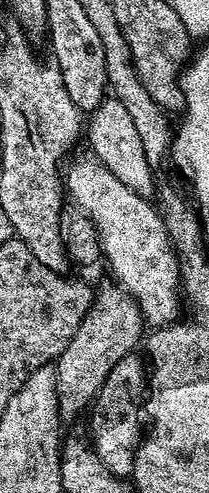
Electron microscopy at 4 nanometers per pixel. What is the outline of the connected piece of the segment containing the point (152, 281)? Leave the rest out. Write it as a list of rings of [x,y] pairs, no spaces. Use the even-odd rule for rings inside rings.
[[[84,154],[68,164],[63,187],[68,198],[70,195],[78,203],[74,204],[92,221],[101,241],[104,262],[109,262],[109,271],[117,278],[116,286],[121,286],[125,290],[122,292],[137,302],[150,328],[178,322],[181,307],[183,311],[179,261],[160,210],[146,196],[135,193],[135,189],[127,189],[127,185],[92,154]]]

